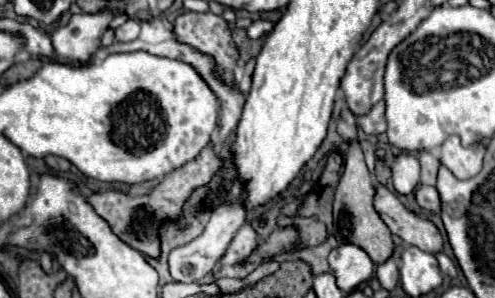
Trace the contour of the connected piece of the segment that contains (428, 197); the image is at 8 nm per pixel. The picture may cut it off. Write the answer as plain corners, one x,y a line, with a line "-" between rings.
421,184
417,190
415,190
415,200
421,208
429,210
429,212
439,212
439,194
433,186
425,186

